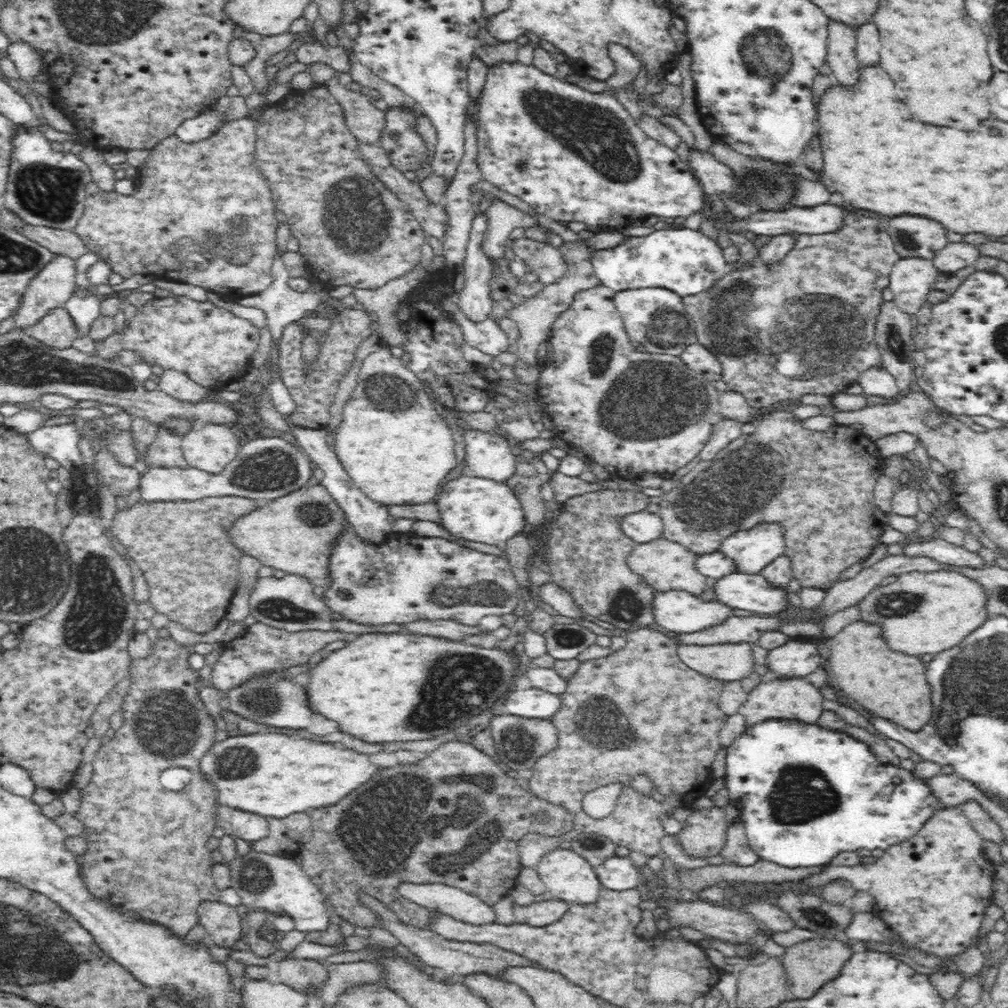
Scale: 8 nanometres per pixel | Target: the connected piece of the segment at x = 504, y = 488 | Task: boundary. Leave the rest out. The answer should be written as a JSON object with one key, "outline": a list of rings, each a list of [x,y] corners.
{"outline":[[[461,475],[446,484],[440,500],[436,503],[440,512],[437,523],[454,540],[503,547],[511,536],[522,531],[525,526],[525,515],[518,497],[514,496],[507,484],[493,480]]]}

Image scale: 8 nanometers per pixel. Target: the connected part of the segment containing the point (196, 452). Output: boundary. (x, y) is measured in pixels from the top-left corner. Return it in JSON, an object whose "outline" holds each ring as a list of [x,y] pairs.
{"outline":[[[198,426],[183,438],[184,456],[190,466],[213,475],[222,473],[240,449],[240,440],[226,426]]]}

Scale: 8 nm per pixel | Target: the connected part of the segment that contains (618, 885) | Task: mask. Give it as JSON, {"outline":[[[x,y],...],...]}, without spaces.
{"outline":[[[614,855],[607,858],[600,866],[595,867],[595,873],[604,887],[617,891],[635,889],[641,878],[641,870],[630,857]]]}

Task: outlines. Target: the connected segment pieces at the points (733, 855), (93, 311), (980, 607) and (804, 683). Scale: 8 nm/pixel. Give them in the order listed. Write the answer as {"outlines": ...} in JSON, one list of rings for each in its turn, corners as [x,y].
{"outlines":[[[[742,821],[729,824],[726,828],[724,846],[718,850],[717,854],[722,856],[726,863],[736,866],[752,866],[760,860],[749,845],[745,824]]],[[[76,285],[72,296],[62,306],[72,315],[80,332],[88,335],[91,324],[101,316],[101,301],[102,297],[94,292],[92,286],[80,288]]],[[[934,570],[900,575],[893,584],[874,589],[859,605],[862,619],[884,622],[892,650],[922,656],[954,649],[986,624],[991,618],[988,615],[988,600],[988,592],[976,579],[956,570]]],[[[803,677],[777,678],[760,683],[747,694],[739,714],[745,718],[748,727],[759,725],[764,720],[793,720],[814,725],[823,713],[824,694]]]]}

